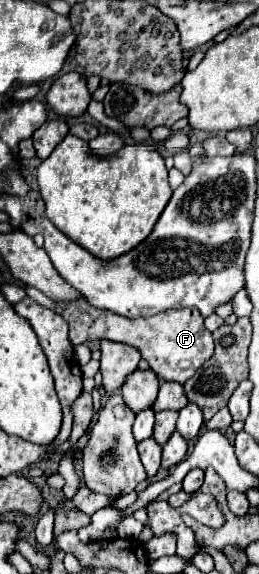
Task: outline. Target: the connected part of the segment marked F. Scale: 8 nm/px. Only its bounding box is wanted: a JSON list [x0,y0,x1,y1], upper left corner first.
[26,288,214,384]

